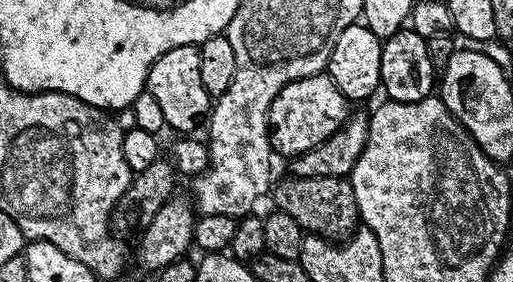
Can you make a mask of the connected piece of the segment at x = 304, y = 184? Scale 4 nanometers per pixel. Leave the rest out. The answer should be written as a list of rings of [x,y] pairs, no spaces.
[[[334,176],[325,178],[287,177],[281,182],[279,179],[275,183],[270,198],[276,201],[275,209],[292,216],[304,232],[317,234],[319,238],[343,240],[357,229],[360,212],[354,198],[354,188],[348,178],[335,178]]]

